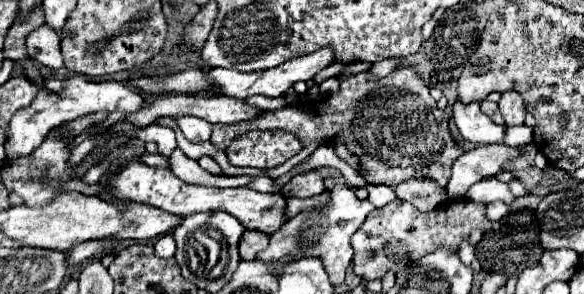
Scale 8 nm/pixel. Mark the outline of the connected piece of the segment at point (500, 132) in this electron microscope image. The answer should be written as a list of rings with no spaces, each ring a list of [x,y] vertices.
[[[454,104],[454,122],[464,140],[472,144],[500,144],[506,136],[506,128],[494,124],[482,114],[478,104]]]

